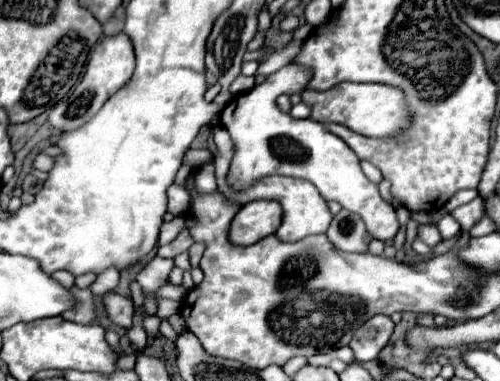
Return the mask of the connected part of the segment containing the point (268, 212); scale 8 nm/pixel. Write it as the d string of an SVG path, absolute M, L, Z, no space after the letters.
M255 200L245 204L229 228L229 242L237 246L251 246L261 238L275 234L281 224L281 206L273 200Z

